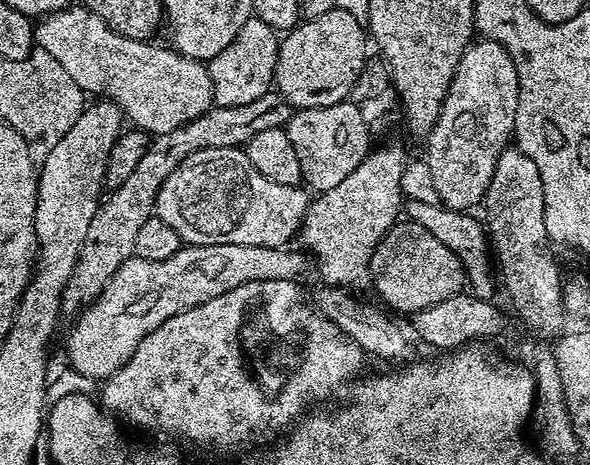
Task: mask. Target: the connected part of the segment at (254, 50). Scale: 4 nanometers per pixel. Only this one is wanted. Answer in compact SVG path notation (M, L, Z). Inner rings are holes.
M255 18L248 20L246 26L238 30L234 42L230 42L230 46L222 50L222 54L207 61L213 101L221 108L237 108L246 106L246 102L254 102L254 98L262 98L262 94L273 91L279 49L280 40L276 29Z

